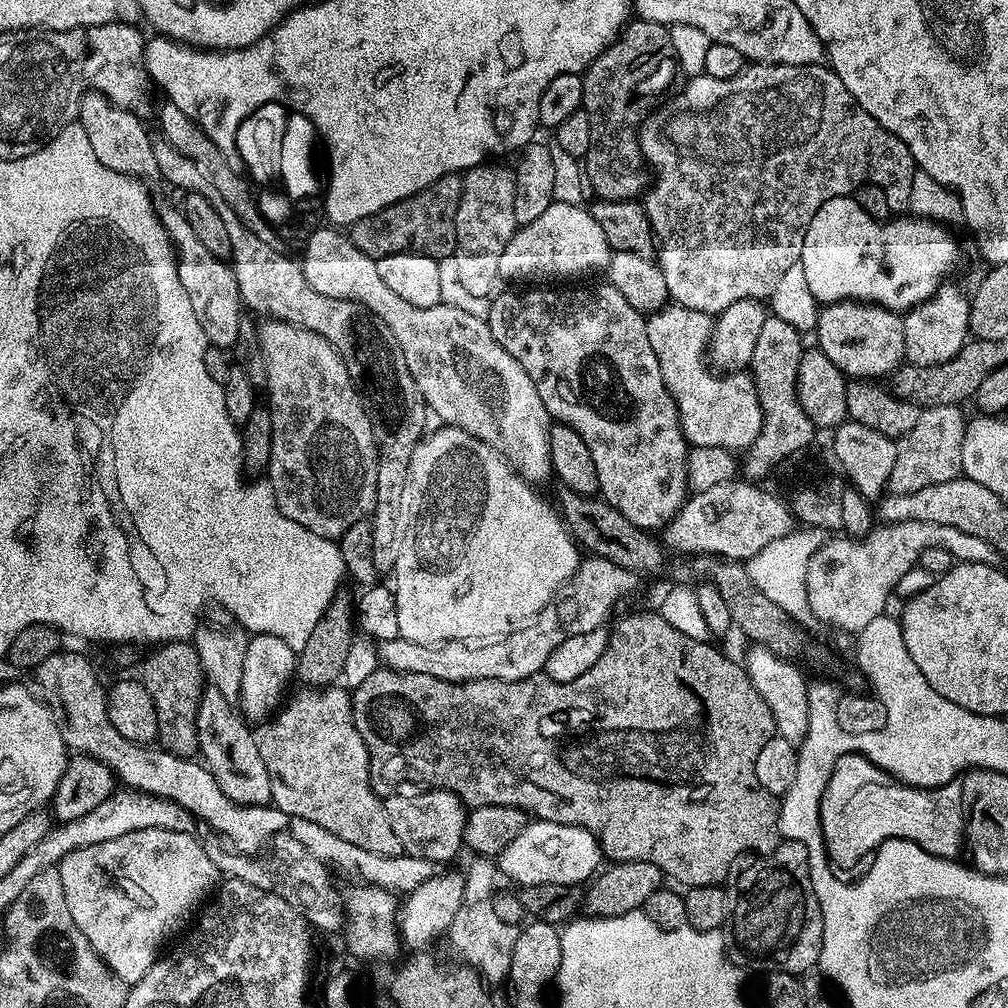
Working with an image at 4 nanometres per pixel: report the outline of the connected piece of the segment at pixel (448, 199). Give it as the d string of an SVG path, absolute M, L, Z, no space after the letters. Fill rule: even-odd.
M459 175L443 176L436 184L423 188L405 200L394 202L351 225L350 239L362 254L378 261L390 254L417 252L435 260L445 260L456 250L456 215L462 198L463 179Z

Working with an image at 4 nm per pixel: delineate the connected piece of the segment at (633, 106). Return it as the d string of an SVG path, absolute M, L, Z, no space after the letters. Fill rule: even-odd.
M633 19L582 75L582 110L590 118L590 150L582 161L583 179L593 197L635 201L646 188L638 129L644 117L657 107L672 79L678 76L671 31L658 22Z

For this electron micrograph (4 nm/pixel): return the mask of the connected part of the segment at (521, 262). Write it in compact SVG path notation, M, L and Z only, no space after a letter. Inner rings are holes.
M554 202L534 222L517 227L510 242L506 242L506 250L502 250L498 270L504 282L524 280L531 272L536 276L580 276L583 272L607 269L612 254L606 234L602 234L587 207Z

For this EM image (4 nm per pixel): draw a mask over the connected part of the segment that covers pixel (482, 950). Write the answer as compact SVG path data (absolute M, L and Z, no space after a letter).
M472 858L466 871L464 882L464 897L462 906L458 906L458 914L454 914L454 922L446 933L446 940L452 943L452 948L461 956L463 963L474 968L489 985L505 979L510 970L510 958L514 954L514 942L518 938L520 928L514 924L502 922L498 914L494 914L492 898L494 887L492 880L484 873L485 861Z

